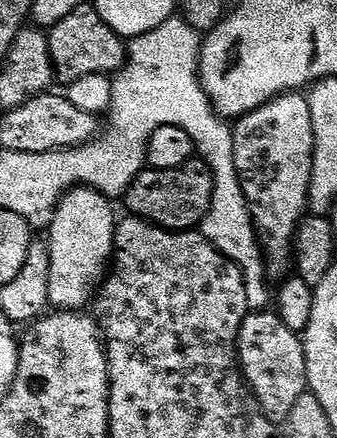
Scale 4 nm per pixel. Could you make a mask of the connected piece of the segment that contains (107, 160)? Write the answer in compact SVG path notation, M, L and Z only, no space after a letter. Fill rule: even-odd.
M172 17L169 18L155 29L151 29L150 32L143 33L141 36L135 36L130 38L127 43L127 62L116 75L112 76L113 80L113 105L107 112L107 120L109 119L109 128L104 128L103 137L98 137L93 140L92 143L82 143L79 147L70 147L64 152L63 158L65 158L65 187L72 189L78 185L82 187L91 187L94 191L98 191L100 195L104 195L106 199L110 201L120 200L127 193L127 189L135 181L135 177L139 177L141 171L146 170L147 156L149 154L149 138L151 133L155 133L155 129L160 127L166 127L167 125L175 125L179 129L183 129L183 133L187 133L187 137L191 137L193 142L195 153L198 158L201 158L203 162L208 165L209 172L212 173L213 187L212 187L212 201L208 207L207 217L200 225L200 232L208 240L210 244L221 255L227 256L243 273L244 285L247 290L247 303L250 311L262 311L268 306L268 299L270 302L271 293L267 291L267 285L269 285L268 276L265 274L265 262L264 255L261 252L261 248L257 245L257 235L254 233L253 219L249 215L249 206L246 203L246 195L243 193L242 183L239 181L238 171L235 169L235 147L234 147L234 135L233 128L230 124L227 124L216 111L213 110L212 102L208 93L205 91L205 85L201 81L201 45L203 39L202 36L195 29L191 29L191 25L187 25L187 21L184 17Z

